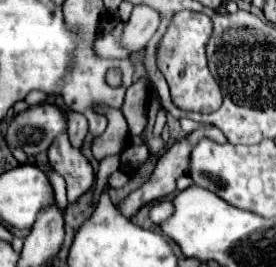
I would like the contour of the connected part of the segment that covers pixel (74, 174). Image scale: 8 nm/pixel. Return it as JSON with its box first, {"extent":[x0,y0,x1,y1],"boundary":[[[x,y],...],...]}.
{"extent":[48,133,94,203],"boundary":[[[66,133],[52,143],[48,149],[48,161],[54,171],[58,171],[66,179],[68,189],[68,203],[78,201],[92,185],[94,185],[94,171],[90,161],[68,143]]]}

